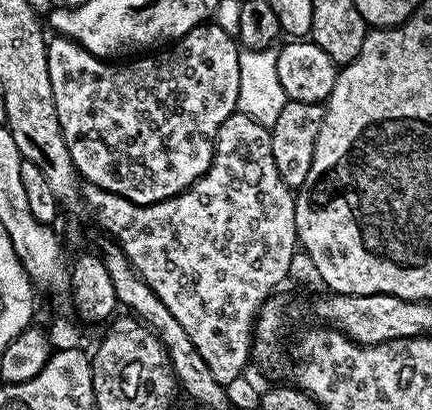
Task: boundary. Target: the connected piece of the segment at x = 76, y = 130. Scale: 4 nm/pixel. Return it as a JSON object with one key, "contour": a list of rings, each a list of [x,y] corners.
{"contour":[[[206,22],[170,43],[167,50],[142,56],[142,60],[106,62],[60,34],[45,49],[59,126],[80,179],[126,196],[132,204],[157,204],[190,188],[211,166],[219,126],[238,111],[241,52],[228,30]]]}

